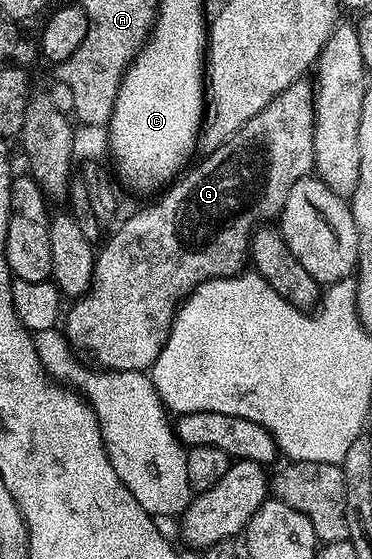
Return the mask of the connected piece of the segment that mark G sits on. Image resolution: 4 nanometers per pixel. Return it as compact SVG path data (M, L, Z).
M304 78L293 82L293 86L281 90L281 94L277 94L277 98L273 98L273 102L269 102L269 106L265 106L265 110L261 110L261 114L249 118L249 122L245 122L245 126L241 126L241 130L237 130L221 146L217 146L217 150L206 153L206 155L202 157L204 160L201 161L191 173L188 171L182 179L172 183L170 187L162 193L164 196L161 197L156 204L151 204L148 208L143 208L140 212L133 213L128 220L124 220L124 218L120 219L117 227L114 229L116 232L108 238L107 245L105 245L104 248L100 247L98 249L95 258L93 278L91 279L91 289L89 289L84 296L78 297L78 299L72 303L75 305L73 305L71 309L66 309L65 320L67 316L67 328L65 327L65 335L68 344L80 353L88 352L88 354L96 360L94 363L103 370L142 372L151 369L155 364L157 354L161 354L161 350L169 338L171 324L175 320L175 314L180 303L186 300L187 296L198 284L203 284L205 281L212 280L213 278L238 276L240 272L244 271L245 261L249 256L251 233L254 232L256 228L274 221L279 213L283 211L285 198L289 198L289 190L293 190L293 186L301 178L312 175L315 166L315 159L313 158L314 125L315 90L312 81Z

